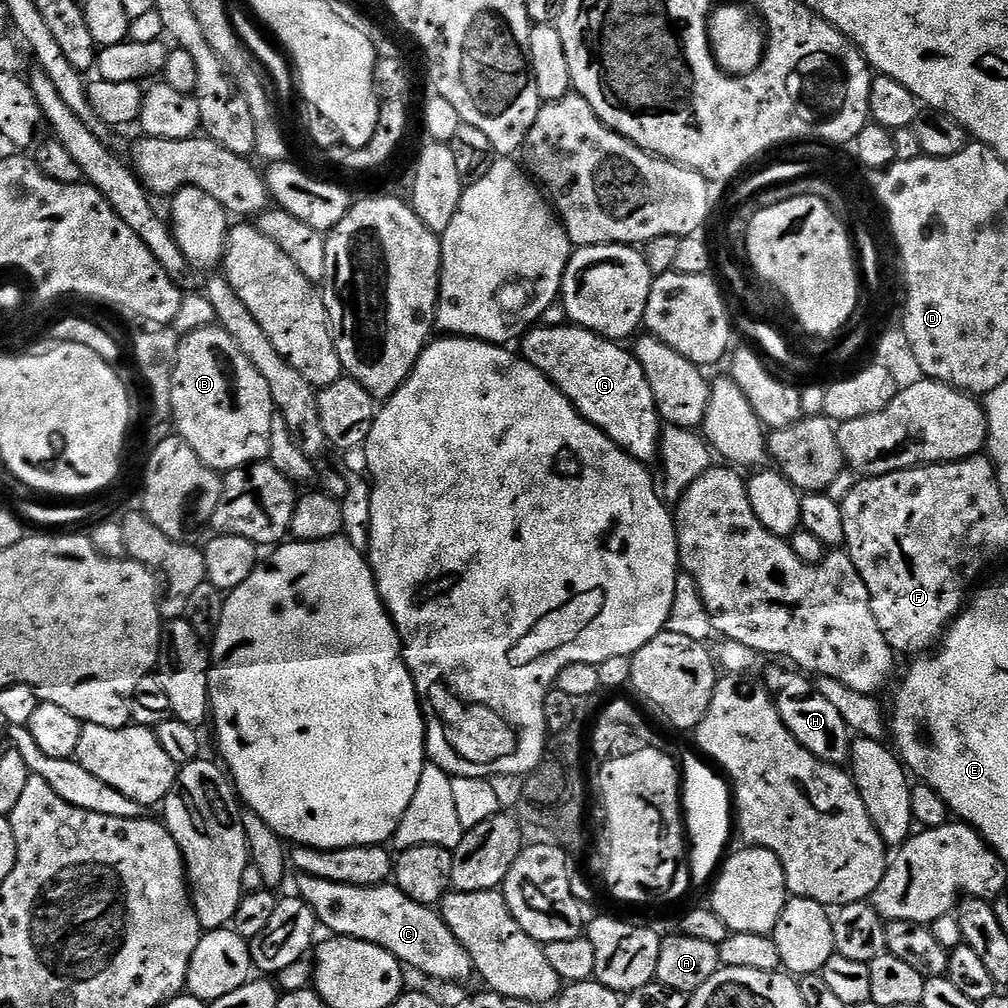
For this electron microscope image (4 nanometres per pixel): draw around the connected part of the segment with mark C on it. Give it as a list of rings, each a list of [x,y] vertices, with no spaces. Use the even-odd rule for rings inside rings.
[[[301,875],[299,879],[298,895],[300,899],[308,903],[310,910],[314,910],[319,927],[329,928],[332,936],[345,936],[362,942],[370,942],[374,946],[382,946],[382,950],[394,954],[394,958],[399,960],[401,965],[409,969],[412,967],[414,971],[421,972],[422,975],[429,976],[432,980],[464,982],[469,977],[473,977],[472,959],[466,953],[465,948],[460,945],[458,938],[454,938],[454,934],[448,929],[444,919],[440,917],[439,911],[435,907],[419,904],[406,898],[406,894],[402,894],[402,890],[396,887],[395,883],[389,882],[376,884],[373,888],[362,888],[306,875]]]

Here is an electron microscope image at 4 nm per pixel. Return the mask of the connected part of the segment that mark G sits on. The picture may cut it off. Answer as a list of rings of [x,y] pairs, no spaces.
[[[543,326],[533,327],[522,338],[522,355],[554,382],[566,398],[598,430],[602,430],[622,450],[626,450],[636,460],[651,465],[661,455],[662,421],[660,412],[656,409],[654,394],[650,390],[650,382],[642,370],[642,366],[636,360],[631,351],[628,352],[615,340],[608,340],[605,336],[594,334],[585,328],[565,326],[563,328],[546,328]]]

